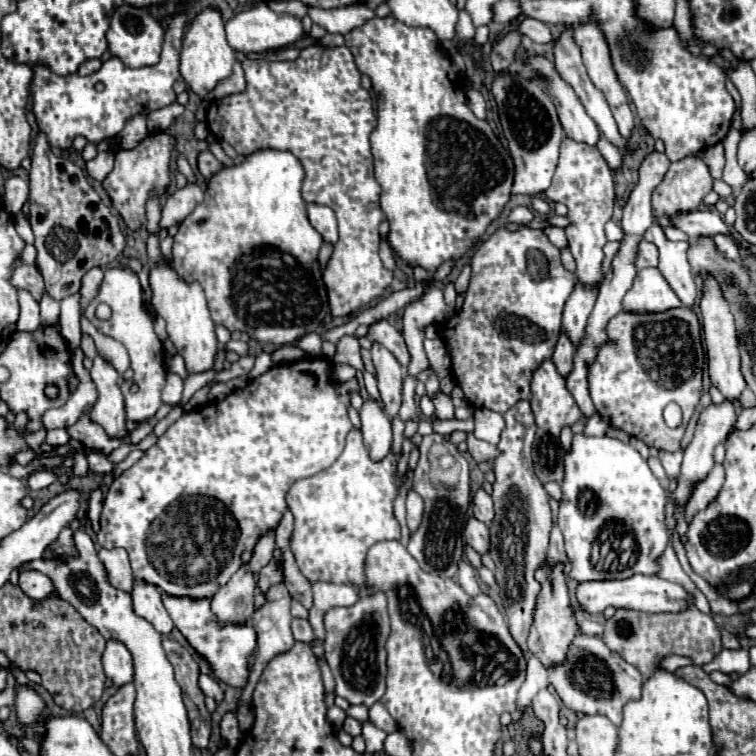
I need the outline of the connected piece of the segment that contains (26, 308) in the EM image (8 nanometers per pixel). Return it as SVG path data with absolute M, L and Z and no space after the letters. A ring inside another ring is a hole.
M18 289L18 301L20 301L20 317L16 323L18 331L34 331L40 327L40 309L34 295L26 289Z

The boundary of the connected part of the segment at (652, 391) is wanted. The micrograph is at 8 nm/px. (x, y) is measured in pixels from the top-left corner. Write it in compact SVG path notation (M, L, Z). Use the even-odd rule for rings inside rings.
M690 307L668 309L662 313L632 313L620 311L608 325L610 341L600 349L596 363L588 371L588 385L590 395L596 405L598 415L610 425L628 431L632 437L642 439L648 447L664 449L664 451L678 451L680 439L686 431L686 425L698 405L702 393L702 367L704 367L704 351L700 343L700 325L698 317ZM674 401L682 407L684 419L678 429L666 427L662 419L664 407Z

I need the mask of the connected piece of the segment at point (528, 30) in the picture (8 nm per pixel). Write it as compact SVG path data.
M526 17L526 19L522 21L520 31L522 31L524 35L528 35L528 37L530 37L532 41L536 41L536 43L554 43L554 41L556 41L556 37L554 37L552 31L548 29L548 25L542 23L542 21L534 21L532 17Z

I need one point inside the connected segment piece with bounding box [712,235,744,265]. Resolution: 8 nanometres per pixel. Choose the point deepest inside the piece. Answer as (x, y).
(723, 243)

